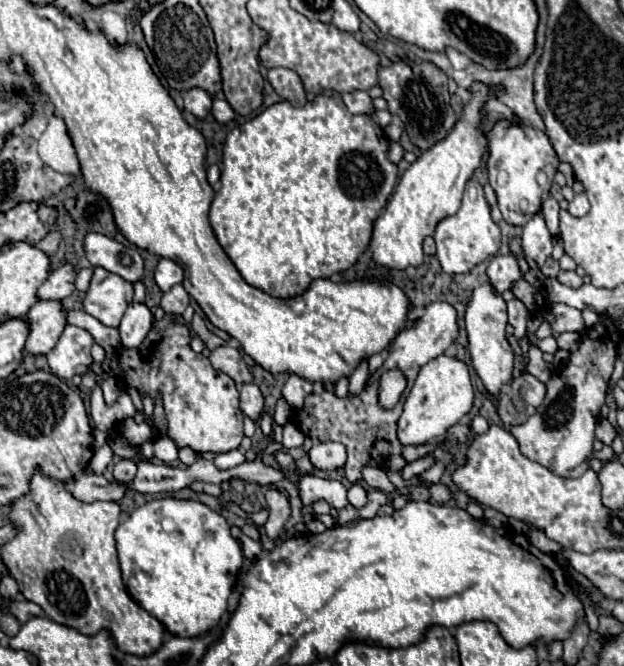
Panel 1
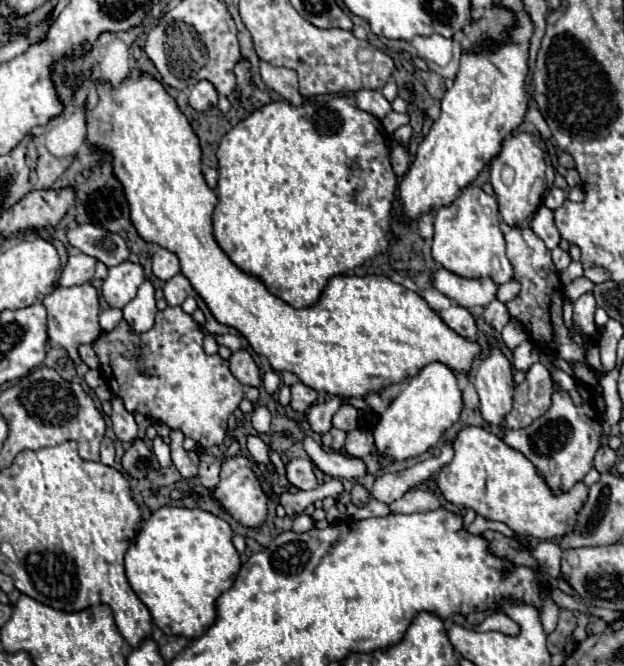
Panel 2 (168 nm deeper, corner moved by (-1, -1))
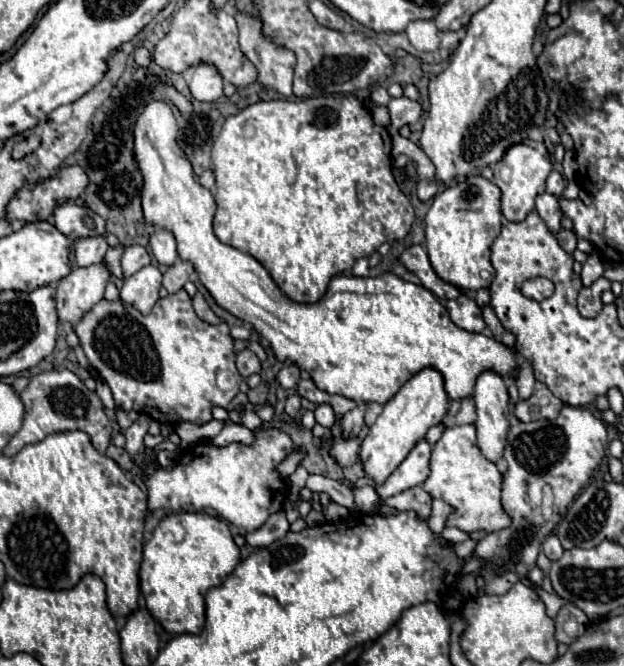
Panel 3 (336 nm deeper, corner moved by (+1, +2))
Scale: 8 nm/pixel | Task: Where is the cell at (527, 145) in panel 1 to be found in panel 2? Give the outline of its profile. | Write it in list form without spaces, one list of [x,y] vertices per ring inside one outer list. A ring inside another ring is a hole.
[[[529,133],[511,135],[503,141],[501,153],[491,161],[491,185],[499,201],[499,213],[511,227],[527,227],[531,215],[543,203],[553,185],[553,167],[547,163],[543,141]]]

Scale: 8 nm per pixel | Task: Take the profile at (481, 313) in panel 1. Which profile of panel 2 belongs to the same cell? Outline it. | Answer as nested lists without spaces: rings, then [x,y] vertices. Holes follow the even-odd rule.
[[[493,349],[475,373],[475,389],[481,399],[479,409],[489,425],[501,425],[505,421],[513,403],[513,387],[509,359],[499,349]]]

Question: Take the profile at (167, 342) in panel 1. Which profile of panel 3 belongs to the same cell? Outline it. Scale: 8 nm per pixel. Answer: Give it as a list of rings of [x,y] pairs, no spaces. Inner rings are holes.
[[[185,290],[161,298],[147,316],[143,316],[129,304],[121,304],[121,300],[101,300],[101,304],[97,304],[97,308],[93,308],[93,312],[89,312],[89,316],[81,320],[81,324],[77,324],[75,332],[91,366],[109,384],[117,408],[125,412],[147,414],[161,424],[193,422],[197,426],[203,426],[213,420],[211,412],[215,406],[227,408],[239,392],[241,376],[235,368],[233,338],[229,336],[229,326],[209,324],[197,318],[191,306],[191,298]]]

